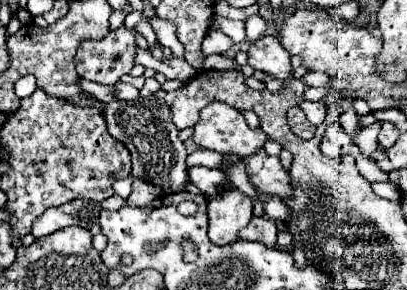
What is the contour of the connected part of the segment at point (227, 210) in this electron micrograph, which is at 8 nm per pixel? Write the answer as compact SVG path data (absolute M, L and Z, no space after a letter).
M227 187L223 195L207 195L207 215L209 215L209 239L215 245L227 245L237 239L239 229L243 229L253 217L253 199L235 187Z

